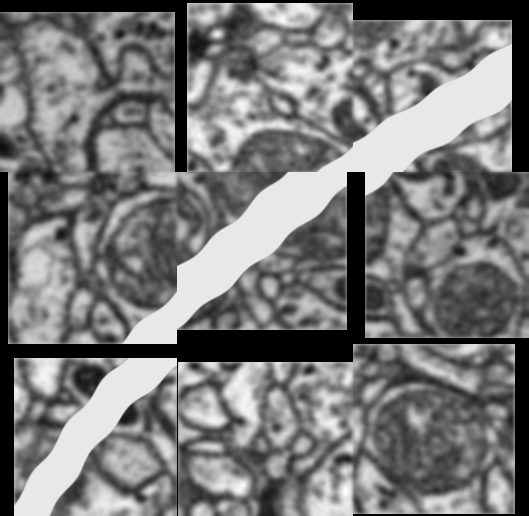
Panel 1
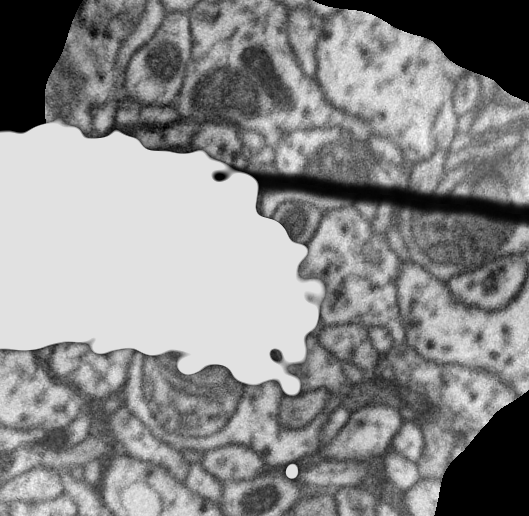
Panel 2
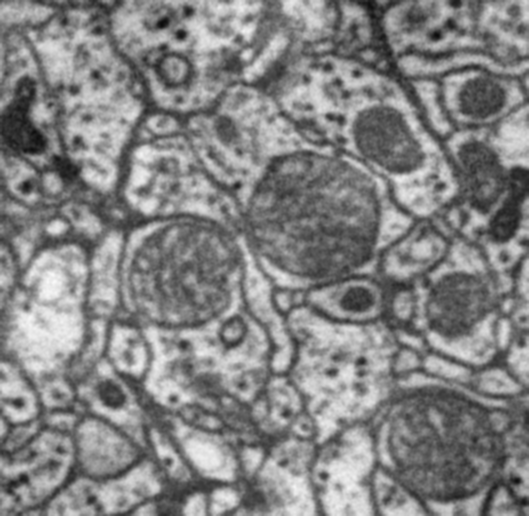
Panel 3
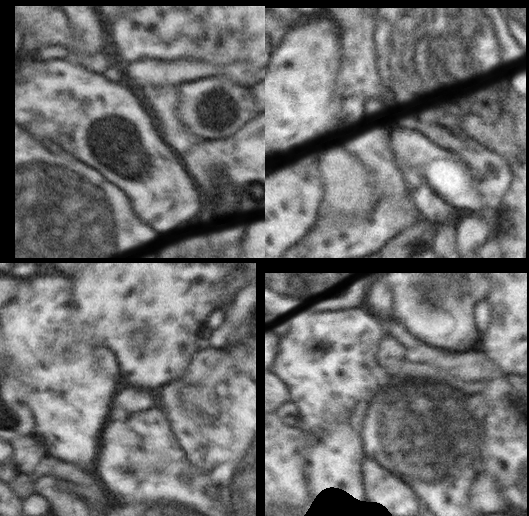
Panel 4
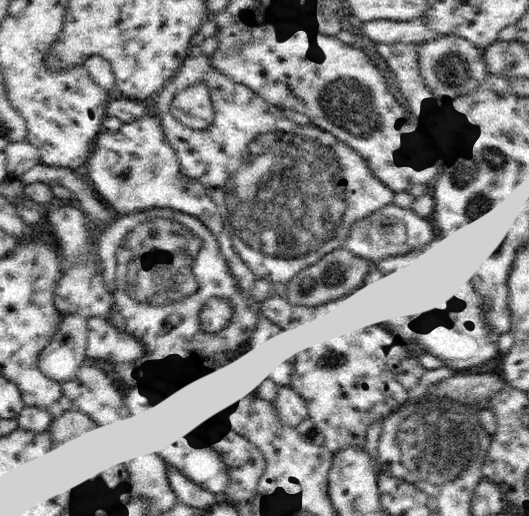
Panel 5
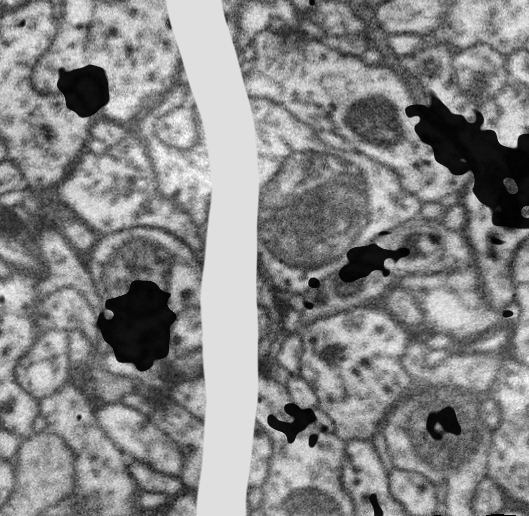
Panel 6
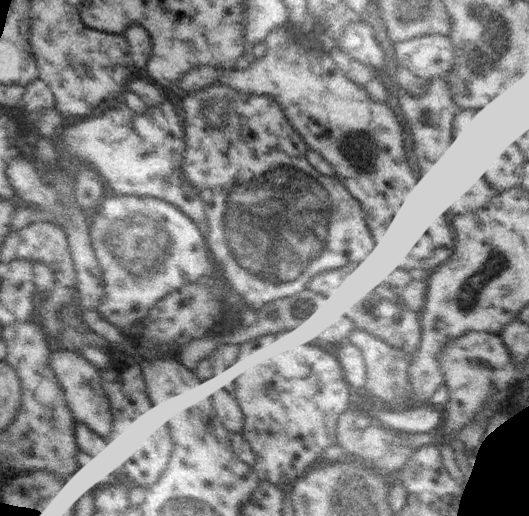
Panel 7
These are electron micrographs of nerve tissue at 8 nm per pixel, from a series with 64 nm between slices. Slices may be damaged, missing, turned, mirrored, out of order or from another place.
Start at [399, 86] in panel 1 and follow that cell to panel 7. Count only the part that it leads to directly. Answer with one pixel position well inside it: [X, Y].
[503, 164]

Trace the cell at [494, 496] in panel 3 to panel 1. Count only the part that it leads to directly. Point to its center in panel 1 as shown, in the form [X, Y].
[499, 491]

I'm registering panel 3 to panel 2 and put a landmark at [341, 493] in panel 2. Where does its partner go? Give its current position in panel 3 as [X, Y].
[148, 459]

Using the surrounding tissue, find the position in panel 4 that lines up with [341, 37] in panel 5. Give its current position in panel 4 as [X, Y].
[108, 76]

